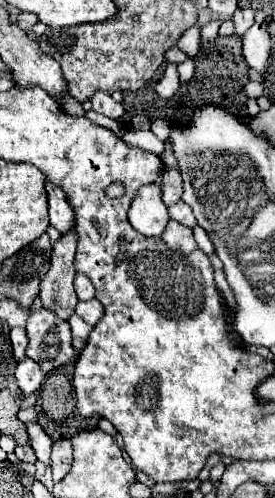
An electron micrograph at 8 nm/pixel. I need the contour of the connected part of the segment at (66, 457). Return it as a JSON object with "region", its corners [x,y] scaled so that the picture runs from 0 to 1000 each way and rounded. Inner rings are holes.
{"region":[[[225,880],[225,884],[196,888],[182,936],[189,936],[189,952],[196,952],[204,968],[225,964],[255,948],[255,936],[262,936],[262,892],[255,892],[255,884]]]}

